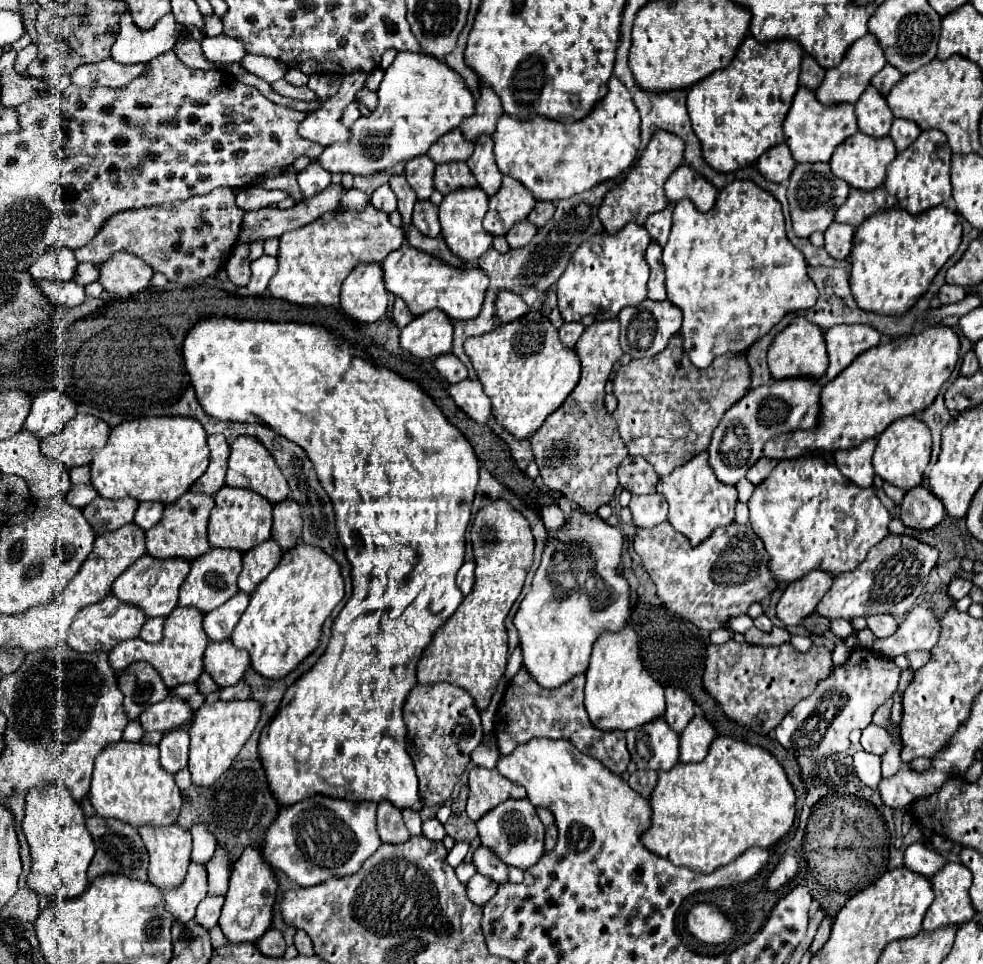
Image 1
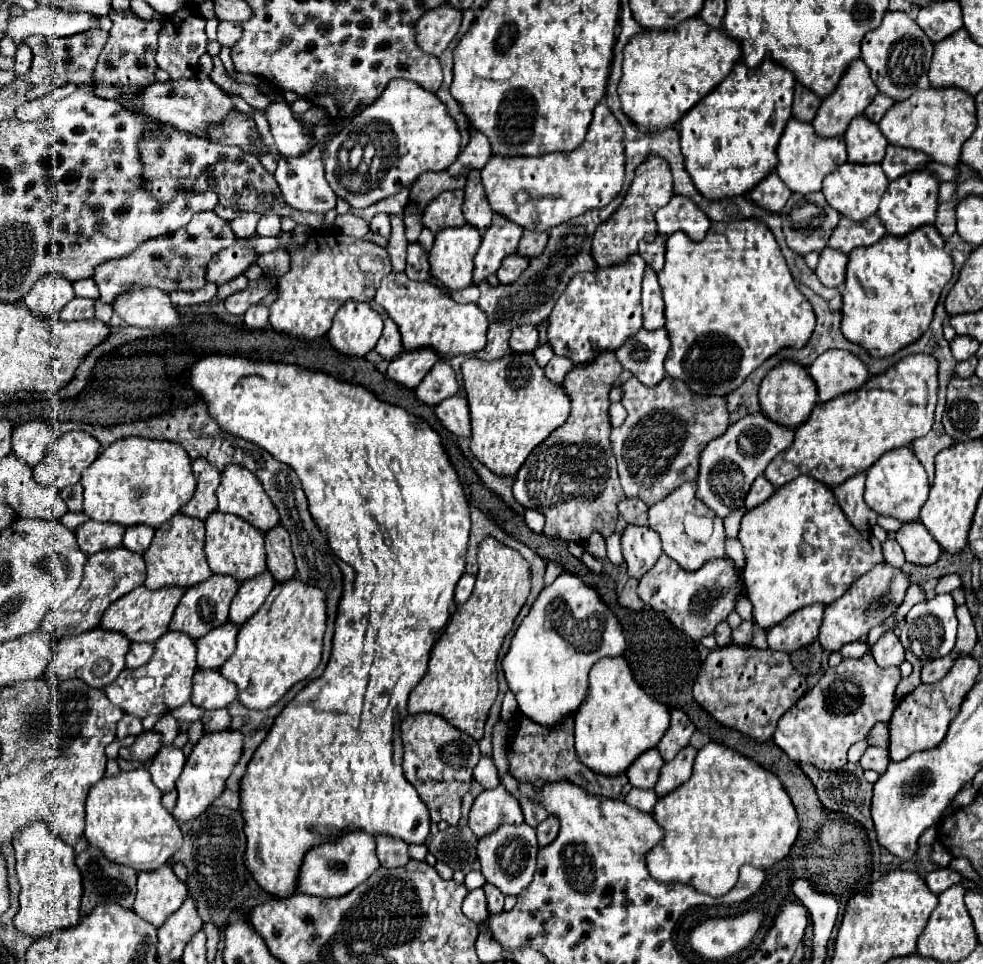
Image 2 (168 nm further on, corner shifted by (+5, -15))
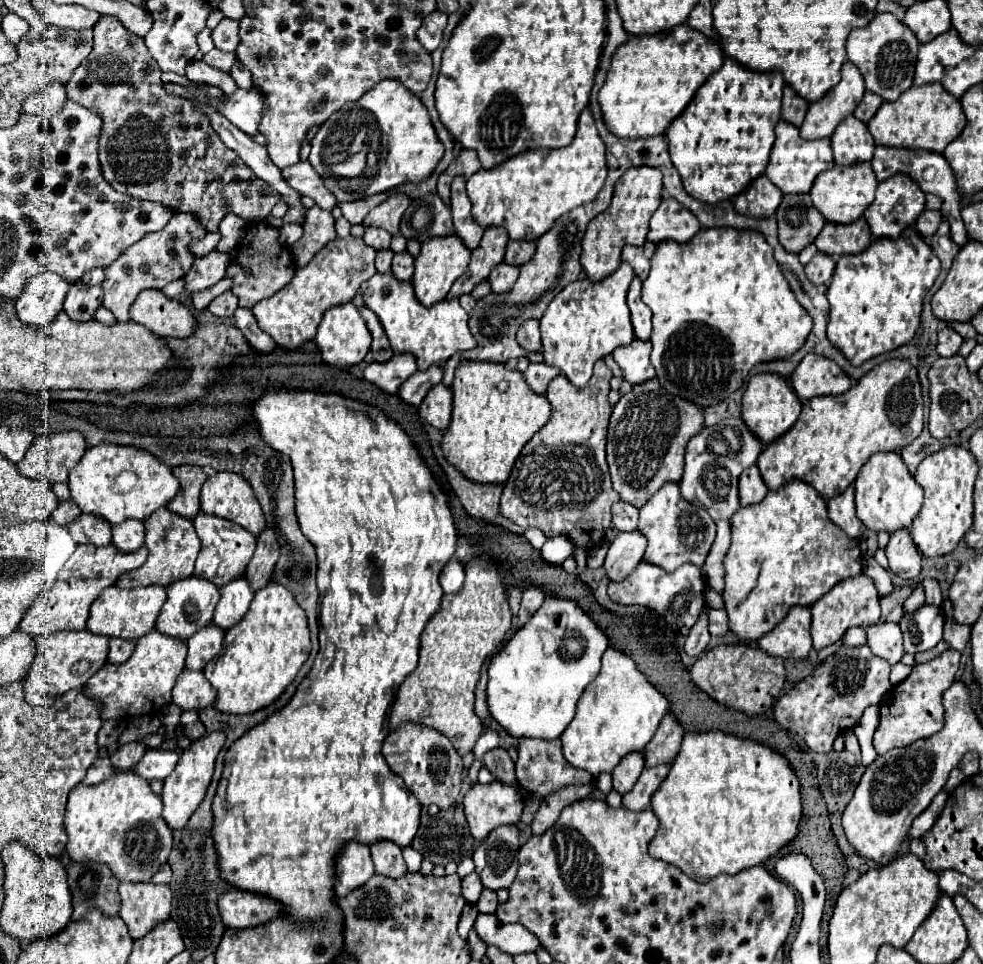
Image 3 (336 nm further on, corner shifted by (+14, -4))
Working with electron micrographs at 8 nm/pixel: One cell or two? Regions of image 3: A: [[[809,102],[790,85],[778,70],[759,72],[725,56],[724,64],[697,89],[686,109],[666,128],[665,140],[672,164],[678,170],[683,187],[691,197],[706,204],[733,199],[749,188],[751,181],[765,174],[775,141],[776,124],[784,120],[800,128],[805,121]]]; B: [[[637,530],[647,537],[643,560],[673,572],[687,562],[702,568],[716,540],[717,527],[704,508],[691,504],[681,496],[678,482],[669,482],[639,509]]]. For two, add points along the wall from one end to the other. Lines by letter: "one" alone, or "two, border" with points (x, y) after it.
A: two, border (785, 84), (782, 89), (780, 103), (781, 119)
B: one

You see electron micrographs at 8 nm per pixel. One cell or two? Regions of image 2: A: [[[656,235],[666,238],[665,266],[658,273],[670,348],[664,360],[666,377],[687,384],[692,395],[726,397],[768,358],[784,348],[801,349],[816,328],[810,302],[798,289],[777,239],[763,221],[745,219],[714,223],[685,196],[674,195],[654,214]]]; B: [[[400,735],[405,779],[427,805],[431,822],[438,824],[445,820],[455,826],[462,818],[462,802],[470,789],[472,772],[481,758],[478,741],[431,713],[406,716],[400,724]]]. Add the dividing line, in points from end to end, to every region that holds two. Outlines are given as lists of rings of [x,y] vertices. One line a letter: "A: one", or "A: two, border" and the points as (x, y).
A: two, border (713, 222), (705, 235), (697, 242), (693, 242), (683, 233), (671, 234), (666, 238)
B: one

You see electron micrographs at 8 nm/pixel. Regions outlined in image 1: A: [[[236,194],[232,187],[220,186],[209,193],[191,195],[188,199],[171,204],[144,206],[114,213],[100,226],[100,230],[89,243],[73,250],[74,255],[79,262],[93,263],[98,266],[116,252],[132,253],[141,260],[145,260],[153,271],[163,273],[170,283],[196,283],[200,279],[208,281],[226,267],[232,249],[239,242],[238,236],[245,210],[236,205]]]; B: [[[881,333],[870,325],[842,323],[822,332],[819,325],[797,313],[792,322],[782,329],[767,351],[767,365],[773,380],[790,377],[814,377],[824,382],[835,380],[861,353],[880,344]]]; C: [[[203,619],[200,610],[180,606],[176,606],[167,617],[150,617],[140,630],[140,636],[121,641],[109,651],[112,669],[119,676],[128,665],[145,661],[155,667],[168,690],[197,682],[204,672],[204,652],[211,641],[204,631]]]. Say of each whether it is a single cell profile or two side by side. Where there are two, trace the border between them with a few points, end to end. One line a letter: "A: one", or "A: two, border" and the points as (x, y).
A: one
B: two, border (825, 332), (824, 340), (828, 363), (824, 369), (824, 378)
C: two, border (167, 617), (163, 625), (163, 636), (159, 641), (148, 642), (138, 636)

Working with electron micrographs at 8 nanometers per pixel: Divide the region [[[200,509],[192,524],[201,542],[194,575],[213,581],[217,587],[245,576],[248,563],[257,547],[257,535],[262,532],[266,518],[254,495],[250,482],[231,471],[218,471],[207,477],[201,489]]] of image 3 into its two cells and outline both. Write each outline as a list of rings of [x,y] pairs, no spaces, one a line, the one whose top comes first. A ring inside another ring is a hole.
[[[218,471],[216,475],[206,478],[201,489],[200,509],[204,513],[224,517],[226,520],[234,522],[252,535],[260,534],[267,526],[264,512],[254,495],[250,482],[231,471]]]
[[[202,510],[198,512],[197,517],[194,517],[192,524],[201,542],[199,555],[194,563],[194,575],[213,581],[219,588],[233,579],[245,576],[247,565],[252,560],[257,547],[257,535],[252,535],[224,517],[204,513]]]

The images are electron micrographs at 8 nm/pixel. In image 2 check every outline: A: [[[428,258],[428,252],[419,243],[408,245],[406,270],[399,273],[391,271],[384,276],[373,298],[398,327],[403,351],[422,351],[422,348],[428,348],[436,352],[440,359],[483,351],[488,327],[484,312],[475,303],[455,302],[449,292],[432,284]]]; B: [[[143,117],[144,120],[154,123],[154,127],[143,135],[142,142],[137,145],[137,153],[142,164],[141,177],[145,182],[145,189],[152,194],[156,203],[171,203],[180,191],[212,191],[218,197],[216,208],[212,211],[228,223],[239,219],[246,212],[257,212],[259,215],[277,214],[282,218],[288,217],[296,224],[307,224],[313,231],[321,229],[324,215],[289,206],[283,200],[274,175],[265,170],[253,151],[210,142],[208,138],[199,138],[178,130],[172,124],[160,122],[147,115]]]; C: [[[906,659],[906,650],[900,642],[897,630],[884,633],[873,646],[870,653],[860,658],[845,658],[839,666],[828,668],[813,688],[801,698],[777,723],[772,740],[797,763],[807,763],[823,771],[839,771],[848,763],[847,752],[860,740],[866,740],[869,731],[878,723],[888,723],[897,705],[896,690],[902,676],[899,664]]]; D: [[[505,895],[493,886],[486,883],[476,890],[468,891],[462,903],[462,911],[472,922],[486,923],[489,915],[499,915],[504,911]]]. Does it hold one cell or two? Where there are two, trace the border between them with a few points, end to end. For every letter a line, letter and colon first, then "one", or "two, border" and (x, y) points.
A: two, border (403, 273), (414, 280), (430, 280)
B: one
C: two, border (870, 652), (873, 659), (881, 666), (898, 666)
D: two, border (482, 887), (485, 894), (486, 909), (490, 914)

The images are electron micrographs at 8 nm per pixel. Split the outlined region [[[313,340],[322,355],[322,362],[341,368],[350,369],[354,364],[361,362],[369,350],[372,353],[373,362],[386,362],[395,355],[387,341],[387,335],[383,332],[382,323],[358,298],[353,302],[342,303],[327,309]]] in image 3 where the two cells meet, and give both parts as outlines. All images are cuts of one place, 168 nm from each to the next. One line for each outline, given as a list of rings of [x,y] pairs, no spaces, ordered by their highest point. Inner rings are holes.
[[[360,299],[354,300],[355,304],[362,314],[363,320],[366,320],[367,329],[371,333],[372,342],[370,345],[370,353],[372,353],[372,361],[386,362],[389,361],[395,354],[387,341],[387,335],[383,332],[382,323],[375,316],[371,309],[367,308],[366,304]]]
[[[353,301],[327,309],[318,326],[316,337],[313,340],[322,355],[321,359],[323,363],[350,369],[351,366],[361,362],[365,358],[366,353],[370,349],[372,337],[367,329],[366,320],[363,320],[357,304]]]

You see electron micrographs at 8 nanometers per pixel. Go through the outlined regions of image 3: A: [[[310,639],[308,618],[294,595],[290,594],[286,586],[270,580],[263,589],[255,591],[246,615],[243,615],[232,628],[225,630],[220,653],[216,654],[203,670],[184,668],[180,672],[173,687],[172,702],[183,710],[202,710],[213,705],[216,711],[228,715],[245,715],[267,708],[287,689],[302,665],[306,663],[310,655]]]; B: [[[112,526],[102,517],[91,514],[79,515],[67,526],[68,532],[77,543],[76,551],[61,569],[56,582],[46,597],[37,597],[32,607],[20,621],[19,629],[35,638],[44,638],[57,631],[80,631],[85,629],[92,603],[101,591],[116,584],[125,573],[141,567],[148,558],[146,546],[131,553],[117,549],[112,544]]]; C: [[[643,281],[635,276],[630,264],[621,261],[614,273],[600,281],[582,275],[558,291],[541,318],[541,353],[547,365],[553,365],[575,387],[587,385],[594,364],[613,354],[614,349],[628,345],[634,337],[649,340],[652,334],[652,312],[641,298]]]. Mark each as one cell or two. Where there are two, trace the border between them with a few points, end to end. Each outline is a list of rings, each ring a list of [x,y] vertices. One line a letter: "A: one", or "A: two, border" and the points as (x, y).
A: two, border (203, 670), (202, 674), (214, 688), (213, 704)
B: two, border (77, 544), (94, 544), (111, 544)
C: two, border (635, 276), (631, 279), (626, 294), (630, 324), (635, 336)

